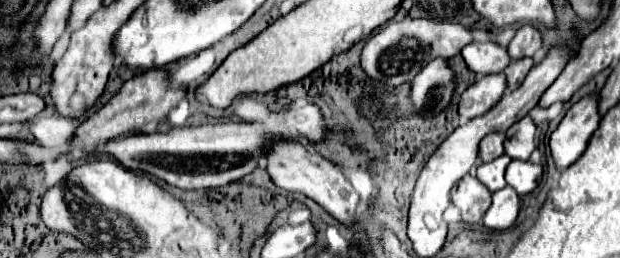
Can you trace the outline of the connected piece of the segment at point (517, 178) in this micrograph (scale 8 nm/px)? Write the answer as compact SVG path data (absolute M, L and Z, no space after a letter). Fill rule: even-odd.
M511 161L505 173L507 185L511 185L521 197L529 195L539 179L543 177L543 165L535 165L531 161Z

